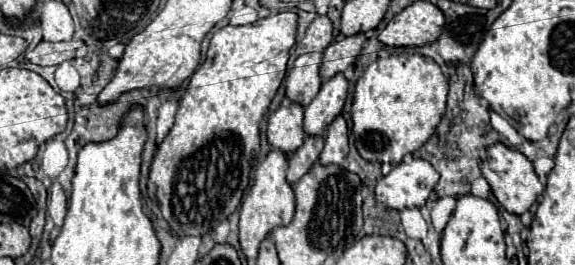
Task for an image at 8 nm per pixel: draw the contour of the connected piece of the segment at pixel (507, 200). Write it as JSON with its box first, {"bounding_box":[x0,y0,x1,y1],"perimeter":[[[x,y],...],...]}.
{"bounding_box":[481,143,545,215],"perimeter":[[[495,143],[487,149],[487,159],[483,161],[481,171],[483,171],[483,177],[487,179],[487,183],[491,185],[491,191],[497,197],[497,201],[513,215],[521,215],[521,213],[529,211],[533,207],[533,203],[537,201],[537,197],[545,189],[539,181],[537,173],[533,171],[531,161],[523,153],[509,149],[503,143]]]}

